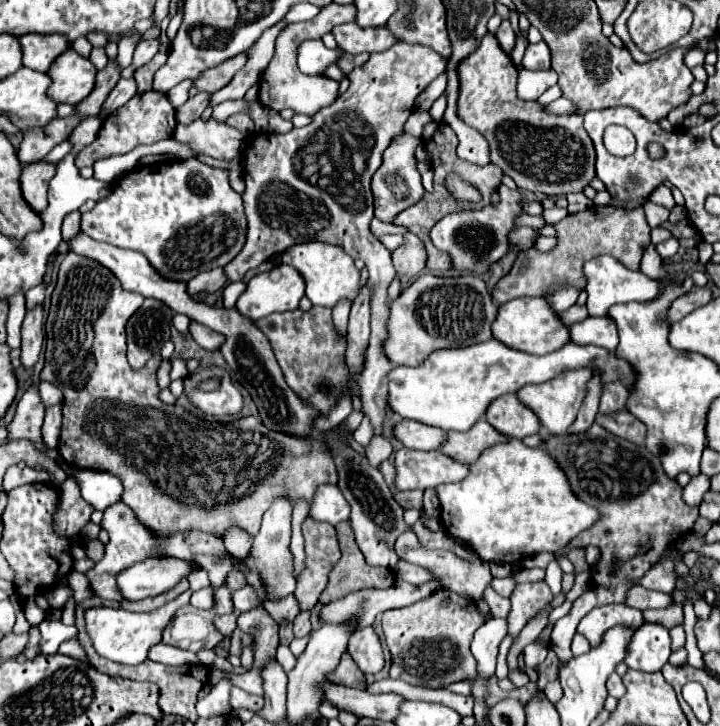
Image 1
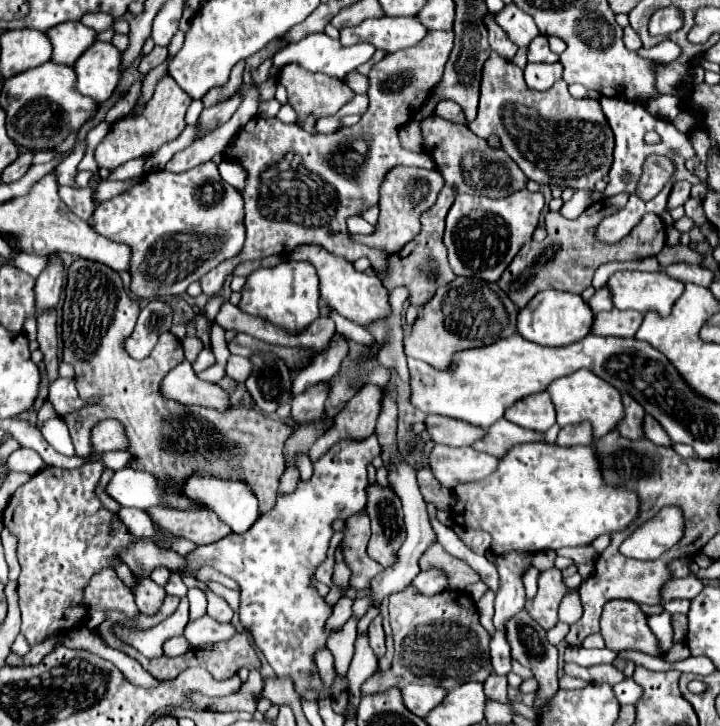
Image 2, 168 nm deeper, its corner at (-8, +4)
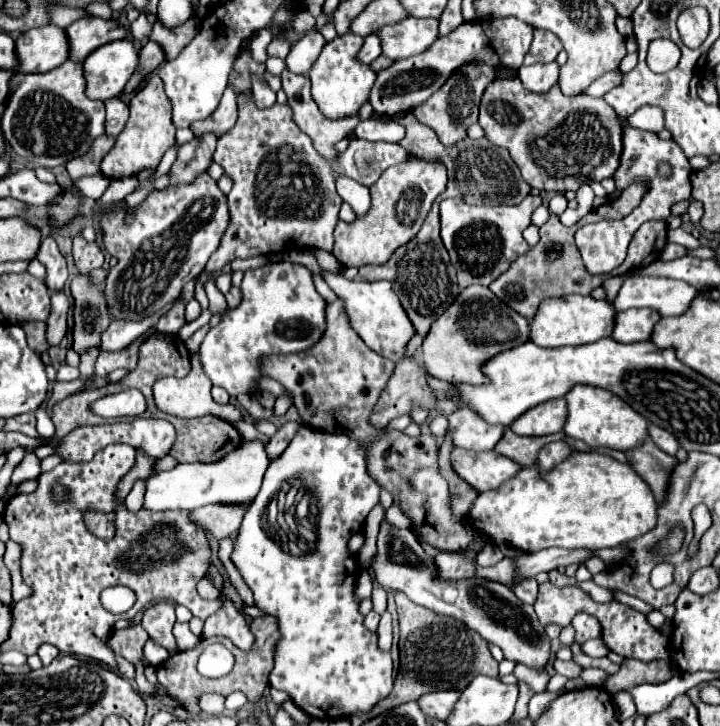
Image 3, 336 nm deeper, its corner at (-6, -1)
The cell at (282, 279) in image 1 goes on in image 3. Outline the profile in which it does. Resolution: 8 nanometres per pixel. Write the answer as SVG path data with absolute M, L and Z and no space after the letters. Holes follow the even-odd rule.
M277 261L245 271L241 283L243 301L203 339L201 363L213 385L223 387L231 397L253 393L261 379L261 357L275 353L299 353L311 349L325 331L325 299L315 291L307 267Z

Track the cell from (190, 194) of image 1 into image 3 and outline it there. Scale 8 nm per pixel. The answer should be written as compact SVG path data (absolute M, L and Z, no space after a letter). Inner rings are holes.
M203 173L197 177L191 185L179 185L179 187L167 187L163 191L151 193L141 205L127 207L127 205L115 205L109 209L109 213L103 213L103 241L109 255L117 257L117 265L109 269L109 275L105 279L105 295L107 305L111 307L113 319L133 319L137 321L139 315L147 317L155 311L163 309L165 305L173 303L187 281L199 277L199 273L205 269L205 263L219 247L219 239L227 227L229 211L227 211L227 197L219 191L217 183ZM133 211L135 221L127 225L123 221L125 213Z

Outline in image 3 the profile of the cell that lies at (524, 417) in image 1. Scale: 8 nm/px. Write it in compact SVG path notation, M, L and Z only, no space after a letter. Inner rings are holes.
M551 399L549 403L537 405L521 415L515 423L511 423L511 431L517 435L549 435L563 429L567 419L567 401Z

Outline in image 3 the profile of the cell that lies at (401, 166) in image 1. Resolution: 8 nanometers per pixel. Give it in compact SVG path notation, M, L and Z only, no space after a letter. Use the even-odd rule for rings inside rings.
M409 157L405 163L389 167L371 187L371 207L367 215L357 217L353 223L345 221L337 223L333 255L341 259L345 267L387 263L397 247L405 245L407 241L411 241L413 235L417 235L435 197L441 195L445 187L447 187L447 171L439 163Z

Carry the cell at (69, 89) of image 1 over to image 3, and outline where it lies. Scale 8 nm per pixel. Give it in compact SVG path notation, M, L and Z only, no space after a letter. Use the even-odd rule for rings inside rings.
M131 39L113 41L93 51L83 63L87 97L107 101L115 95L121 95L137 63L139 53Z

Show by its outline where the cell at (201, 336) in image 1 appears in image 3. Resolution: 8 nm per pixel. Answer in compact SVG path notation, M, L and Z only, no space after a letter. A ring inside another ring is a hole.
M335 299L333 303L327 305L327 331L321 337L321 341L311 347L309 351L293 353L293 355L271 355L263 357L261 371L279 383L285 385L289 393L293 393L293 403L303 419L305 425L325 431L325 433L335 433L335 435L347 435L361 445L367 447L367 471L369 475L379 483L379 487L387 489L393 499L399 503L401 511L411 519L411 531L421 543L427 543L439 551L459 551L467 547L473 541L473 531L471 525L465 519L459 519L451 513L451 493L449 485L439 473L439 445L437 439L431 433L423 433L421 437L409 437L403 431L397 429L385 429L385 427L375 427L369 417L373 413L373 407L381 395L381 391L387 387L387 381L391 379L395 369L395 363L389 359L383 359L379 353L371 351L355 331L351 331L351 323L347 323L347 313L343 311L343 299Z

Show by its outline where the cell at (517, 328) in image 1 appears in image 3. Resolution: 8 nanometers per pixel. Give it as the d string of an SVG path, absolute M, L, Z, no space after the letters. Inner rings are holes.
M567 295L563 299L547 299L541 303L535 319L531 321L531 341L541 347L587 345L591 341L611 337L615 323L615 307L609 301L597 301L583 295Z

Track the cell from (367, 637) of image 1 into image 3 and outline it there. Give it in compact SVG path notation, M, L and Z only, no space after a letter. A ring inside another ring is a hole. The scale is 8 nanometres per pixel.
M385 611L381 615L381 623L379 623L379 629L377 629L377 633L379 633L379 647L385 649L385 651L389 651L391 641L393 641L393 627L391 627L391 623L393 623L391 613Z

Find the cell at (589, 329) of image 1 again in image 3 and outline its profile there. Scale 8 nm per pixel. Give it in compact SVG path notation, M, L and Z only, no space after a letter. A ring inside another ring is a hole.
M627 309L617 313L613 339L619 343L637 343L651 339L651 331L655 323L661 319L657 311L647 309Z

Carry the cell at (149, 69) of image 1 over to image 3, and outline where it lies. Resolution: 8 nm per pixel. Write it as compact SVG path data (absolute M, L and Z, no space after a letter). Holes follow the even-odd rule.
M149 41L143 49L141 49L141 57L139 57L139 67L137 71L133 73L133 77L129 79L127 87L125 87L125 95L133 93L139 89L141 81L151 75L161 63L165 61L165 55L163 55L163 49L159 49L159 45L155 41Z

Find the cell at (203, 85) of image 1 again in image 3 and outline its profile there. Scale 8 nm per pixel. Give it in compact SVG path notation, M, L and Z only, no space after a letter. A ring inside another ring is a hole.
M227 87L219 107L215 109L215 113L209 119L203 121L195 121L191 125L191 131L199 137L203 133L213 133L213 135L225 135L237 121L237 105L235 105L235 97L237 93L233 91L233 87Z

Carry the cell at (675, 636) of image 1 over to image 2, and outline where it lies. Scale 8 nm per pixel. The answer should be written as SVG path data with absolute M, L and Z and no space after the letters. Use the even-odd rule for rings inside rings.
M675 644L675 646L665 654L665 658L671 660L671 662L683 660L683 658L687 658L687 656L691 656L691 652L689 652L689 648L687 648L685 644Z

